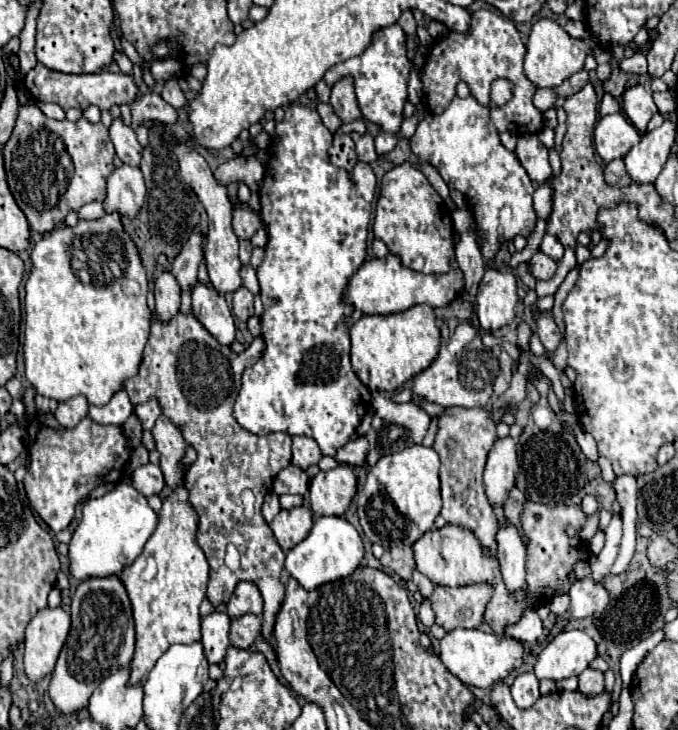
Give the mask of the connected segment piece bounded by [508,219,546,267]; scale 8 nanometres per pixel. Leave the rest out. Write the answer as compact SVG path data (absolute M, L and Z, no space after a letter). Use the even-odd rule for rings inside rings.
M546 220L537 221L536 231L527 239L526 247L520 253L511 255L508 265L515 267L519 263L528 263L532 256L539 250L542 238L545 235Z

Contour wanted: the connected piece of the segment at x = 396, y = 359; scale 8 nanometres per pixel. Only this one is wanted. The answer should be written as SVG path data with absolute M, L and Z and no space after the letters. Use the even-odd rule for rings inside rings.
M414 305L392 315L360 317L350 327L354 373L372 391L396 391L402 383L432 365L440 351L440 329L430 305Z

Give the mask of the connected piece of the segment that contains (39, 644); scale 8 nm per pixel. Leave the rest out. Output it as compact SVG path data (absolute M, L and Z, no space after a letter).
M40 609L26 627L24 669L30 681L42 681L52 673L56 657L70 631L70 615L62 609Z

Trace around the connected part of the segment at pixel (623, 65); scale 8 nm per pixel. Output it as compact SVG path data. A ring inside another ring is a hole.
M634 53L630 59L620 61L620 69L632 75L648 75L646 71L646 55L644 53Z

